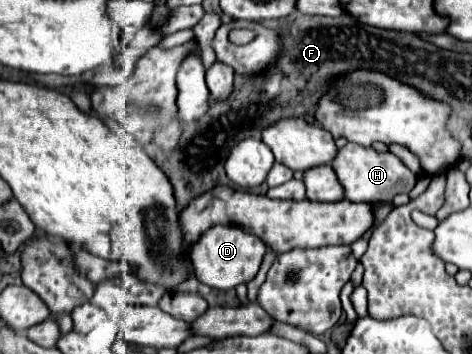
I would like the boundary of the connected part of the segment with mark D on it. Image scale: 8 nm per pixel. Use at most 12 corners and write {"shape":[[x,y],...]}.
{"shape":[[215,225],[191,251],[193,273],[219,291],[257,275],[265,243]]}

